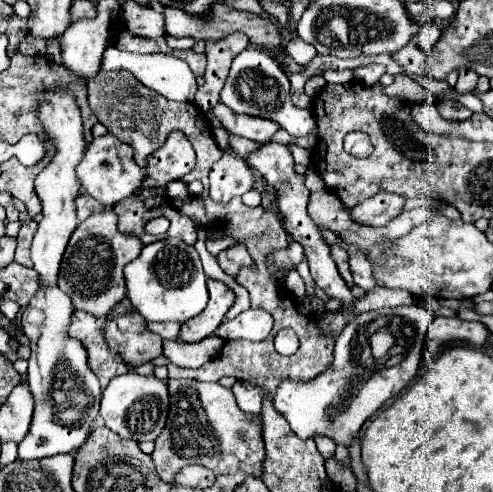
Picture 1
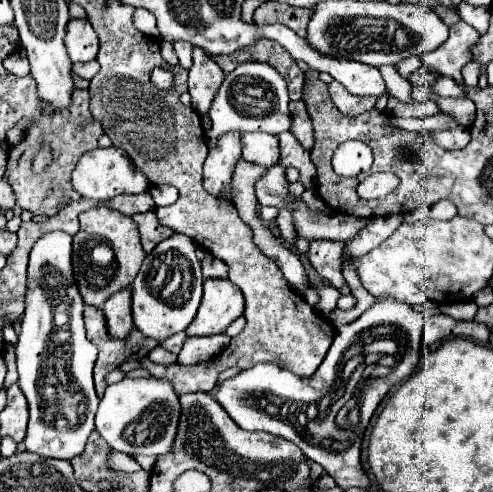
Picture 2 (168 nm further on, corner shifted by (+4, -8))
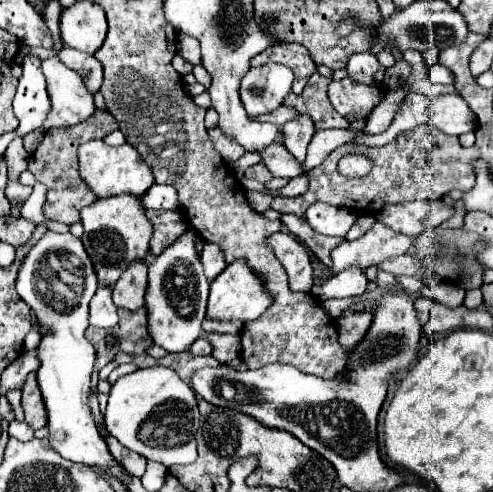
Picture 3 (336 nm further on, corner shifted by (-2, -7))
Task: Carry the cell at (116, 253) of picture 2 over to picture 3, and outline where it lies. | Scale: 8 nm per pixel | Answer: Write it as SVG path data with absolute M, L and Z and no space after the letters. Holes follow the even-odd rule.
M113 195L107 199L97 199L93 205L81 211L81 223L85 227L83 245L95 265L99 285L115 285L121 273L135 259L145 259L149 253L153 223L147 219L145 207L137 195Z

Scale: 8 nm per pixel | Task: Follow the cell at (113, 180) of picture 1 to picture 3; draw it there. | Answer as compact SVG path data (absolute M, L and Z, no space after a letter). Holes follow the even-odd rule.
M93 139L83 143L77 155L79 155L79 173L83 181L89 185L89 189L95 191L97 197L111 197L121 193L133 193L141 197L155 183L151 167L143 163L139 151L135 151L135 147L129 147L129 143L113 147L101 139Z

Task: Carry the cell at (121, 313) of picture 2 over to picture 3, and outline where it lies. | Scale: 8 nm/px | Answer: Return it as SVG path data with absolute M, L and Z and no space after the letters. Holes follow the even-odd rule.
M147 261L131 263L127 271L119 277L119 283L113 287L113 303L117 307L137 311L145 305L145 291L147 291Z

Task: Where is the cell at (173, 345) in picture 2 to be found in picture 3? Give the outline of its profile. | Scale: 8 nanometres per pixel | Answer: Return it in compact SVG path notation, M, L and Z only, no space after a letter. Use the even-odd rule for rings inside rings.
M199 337L199 339L191 345L191 353L193 353L193 355L211 355L211 353L213 353L213 345L211 345L205 337Z

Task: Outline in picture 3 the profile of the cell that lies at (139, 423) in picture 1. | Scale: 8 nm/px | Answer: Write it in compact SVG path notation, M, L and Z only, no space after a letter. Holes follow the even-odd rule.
M145 367L117 379L117 383L111 387L109 393L105 423L109 433L117 437L121 445L139 453L145 459L159 461L167 467L189 465L197 459L197 441L195 441L195 431L199 427L197 397L193 389L183 379L179 379L179 375L175 375L175 371L171 371L169 367Z

